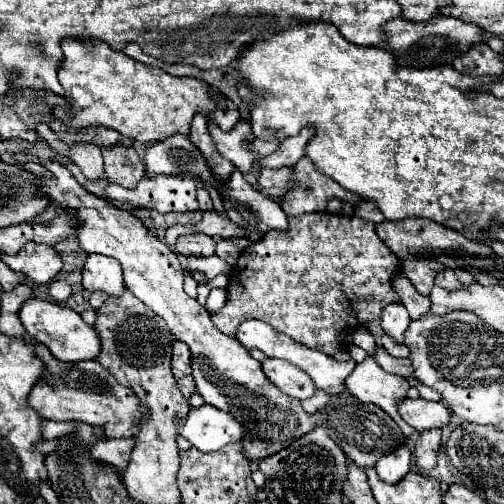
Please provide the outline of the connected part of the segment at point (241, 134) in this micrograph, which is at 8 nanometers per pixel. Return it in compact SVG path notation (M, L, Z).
M241 120L231 132L224 132L210 121L208 129L215 144L217 144L217 148L219 148L219 152L227 160L231 160L235 164L235 168L239 168L243 174L247 174L253 166L253 160L255 160L255 152L247 150L249 148L247 138L253 134L249 122Z

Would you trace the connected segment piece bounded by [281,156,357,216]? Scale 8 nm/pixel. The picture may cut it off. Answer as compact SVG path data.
M303 156L293 168L293 182L287 194L281 196L281 208L289 216L323 212L325 202L333 196L357 204L355 194L347 194L347 190L343 190L335 180L327 178L323 172L319 172L315 164L307 156Z

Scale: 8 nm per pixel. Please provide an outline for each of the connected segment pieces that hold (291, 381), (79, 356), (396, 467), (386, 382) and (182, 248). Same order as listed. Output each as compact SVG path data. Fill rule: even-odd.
M267 358L263 362L263 372L281 392L285 392L297 400L307 400L317 390L315 384L311 382L311 378L303 370L299 370L295 364L289 364L285 360Z
M29 298L19 314L27 334L49 348L49 352L61 360L61 362L79 362L79 360L95 360L99 356L101 350L101 340L99 334L93 326L89 326L75 310L53 304L53 302L45 302L39 298Z
M401 446L393 454L387 454L385 458L381 458L377 462L375 470L377 470L379 478L387 484L401 482L405 478L405 474L411 470L411 452L409 452L409 448Z
M367 356L347 376L345 386L361 402L383 408L399 426L403 424L403 418L397 412L397 404L407 398L407 390L411 388L405 378L387 374L371 356Z
M187 234L177 240L175 252L183 256L213 256L215 242L207 234Z

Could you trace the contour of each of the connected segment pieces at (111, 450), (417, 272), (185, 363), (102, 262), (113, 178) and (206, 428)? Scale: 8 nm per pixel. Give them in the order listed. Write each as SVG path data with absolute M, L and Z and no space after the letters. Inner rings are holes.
M103 438L93 446L89 446L89 456L91 460L101 460L105 464L115 466L117 470L125 470L133 446L135 446L133 438L119 438L119 440Z
M411 258L403 260L401 264L401 274L409 278L415 290L423 296L431 294L431 288L435 284L435 274L439 274L439 270L443 270L443 266L437 260L429 258Z
M175 342L173 344L173 376L179 380L179 378L185 378L191 374L191 350L185 342Z
M91 254L87 256L85 268L83 268L83 288L89 292L103 290L109 296L123 294L123 274L119 262L115 258Z
M123 146L103 148L103 158L105 158L105 176L109 182L133 190L145 176L143 160L137 156L133 148Z
M203 404L201 408L191 408L185 422L179 426L179 434L201 452L215 452L231 442L243 440L245 430L233 414Z

